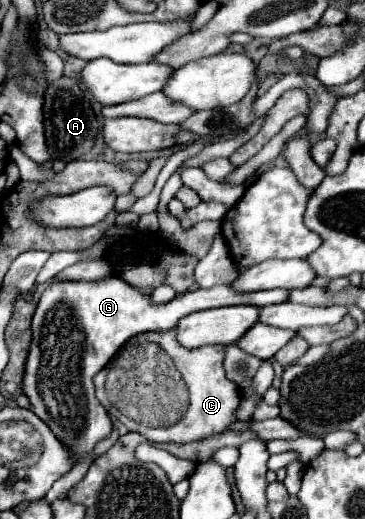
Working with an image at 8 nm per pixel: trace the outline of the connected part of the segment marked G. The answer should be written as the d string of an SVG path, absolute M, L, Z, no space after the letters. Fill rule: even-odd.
M120 277L100 281L54 281L42 293L32 319L32 345L26 361L22 391L32 403L32 411L66 443L76 461L90 455L94 445L112 431L106 409L94 395L92 377L106 367L114 353L138 333L168 331L190 313L226 305L266 307L288 301L288 291L234 291L230 285L212 289L194 289L174 297L168 303L154 303Z

